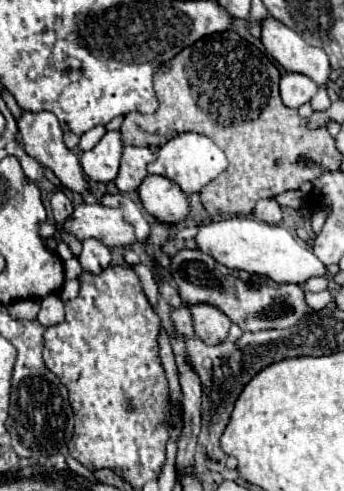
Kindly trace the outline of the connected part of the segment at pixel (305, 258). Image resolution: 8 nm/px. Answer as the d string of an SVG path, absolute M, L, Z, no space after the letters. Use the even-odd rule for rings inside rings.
M231 217L225 221L211 221L199 227L195 237L199 249L225 267L245 269L257 275L265 275L275 283L305 283L311 277L323 277L327 267L317 259L311 247L303 247L283 225L269 225L255 219Z

